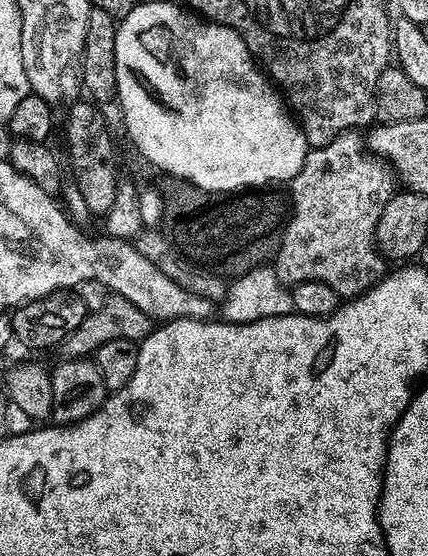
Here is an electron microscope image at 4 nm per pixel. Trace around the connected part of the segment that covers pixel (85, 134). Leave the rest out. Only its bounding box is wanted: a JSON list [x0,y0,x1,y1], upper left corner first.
[67,99,121,215]

